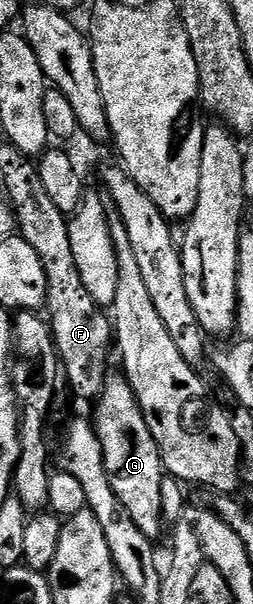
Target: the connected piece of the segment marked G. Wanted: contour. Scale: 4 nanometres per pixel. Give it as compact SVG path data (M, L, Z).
M123 375L105 377L104 390L95 405L94 424L102 443L104 466L110 479L110 487L114 487L114 495L118 495L122 507L126 507L130 514L130 519L134 519L138 531L142 531L142 535L147 537L159 538L159 533L166 528L162 515L162 479L166 474L158 443L154 443L150 427L146 427L146 419L138 407L130 383Z

